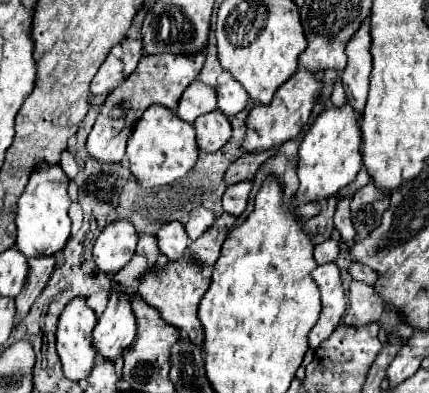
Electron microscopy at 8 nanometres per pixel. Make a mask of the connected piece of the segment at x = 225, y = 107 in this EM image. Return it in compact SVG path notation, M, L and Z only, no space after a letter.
M230 79L224 85L218 85L216 93L218 93L218 109L226 117L240 113L248 103L248 93L240 87L240 83L236 79Z

